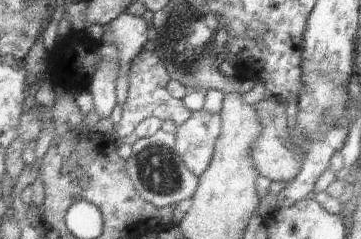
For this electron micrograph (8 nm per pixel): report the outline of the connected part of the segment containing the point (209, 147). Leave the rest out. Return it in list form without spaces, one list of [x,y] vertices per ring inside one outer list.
[[[203,110],[192,112],[190,119],[186,119],[177,127],[174,134],[175,151],[194,175],[199,177],[206,171],[212,160],[214,143],[220,133],[222,133],[220,115]]]

